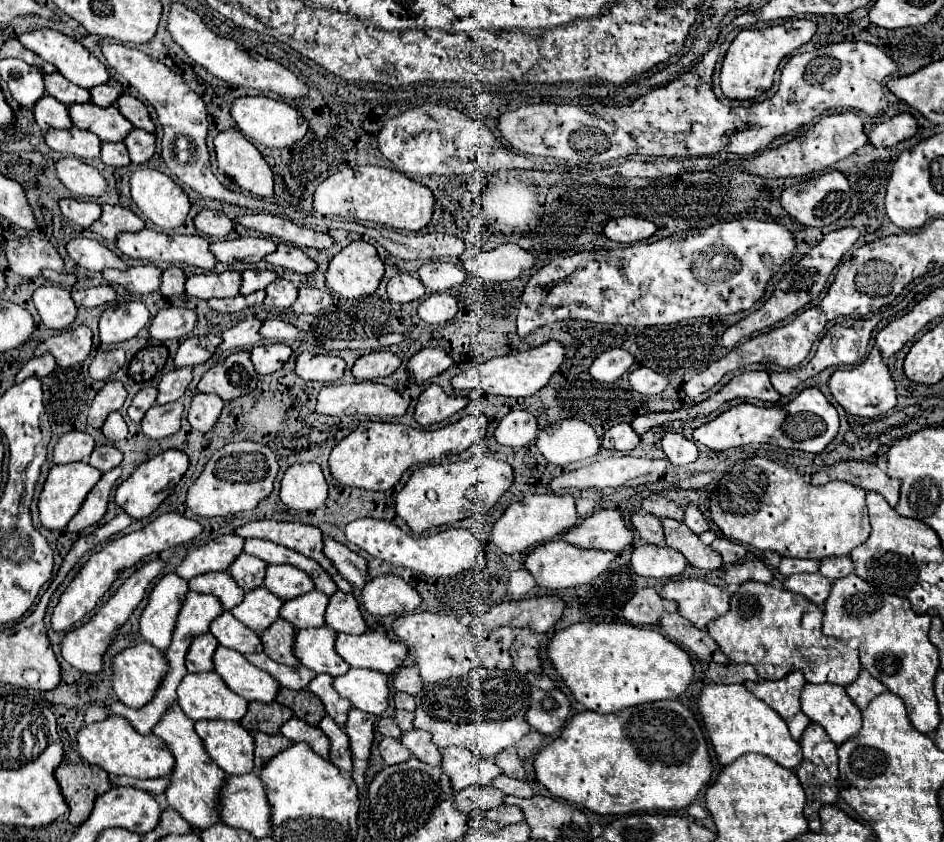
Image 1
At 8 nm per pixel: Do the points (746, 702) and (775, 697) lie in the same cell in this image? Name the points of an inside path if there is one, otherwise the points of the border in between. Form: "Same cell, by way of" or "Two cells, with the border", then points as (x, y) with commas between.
Two cells, with the border (749, 690), (758, 699), (763, 700), (765, 704), (773, 708), (785, 720), (793, 740), (799, 742)

